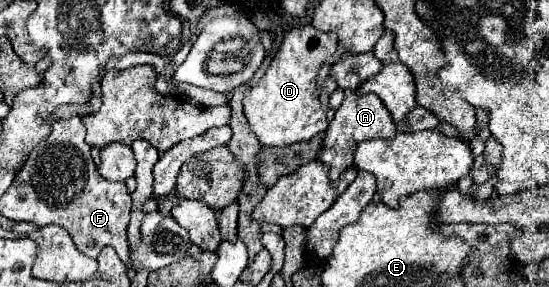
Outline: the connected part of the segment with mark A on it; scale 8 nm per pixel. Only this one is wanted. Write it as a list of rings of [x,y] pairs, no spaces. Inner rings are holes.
[[[345,91],[345,99],[341,107],[335,111],[327,131],[325,131],[325,141],[323,149],[319,153],[319,161],[329,165],[329,177],[335,181],[345,169],[353,167],[353,151],[361,141],[367,139],[391,139],[395,137],[395,121],[389,115],[387,107],[381,103],[377,95],[357,95],[355,91]]]

